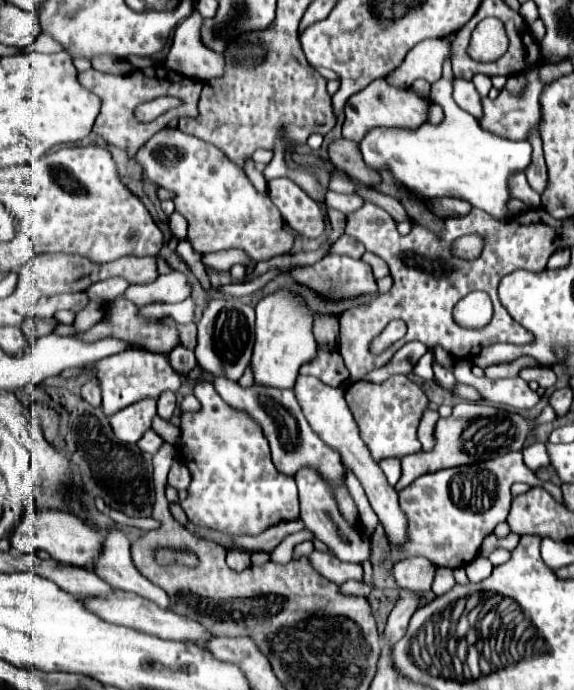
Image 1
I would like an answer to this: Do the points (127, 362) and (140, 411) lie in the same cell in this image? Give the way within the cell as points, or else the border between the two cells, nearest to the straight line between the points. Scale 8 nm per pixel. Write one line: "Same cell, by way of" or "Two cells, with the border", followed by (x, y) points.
Two cells, with the border (108, 417), (139, 400), (148, 397), (156, 399)

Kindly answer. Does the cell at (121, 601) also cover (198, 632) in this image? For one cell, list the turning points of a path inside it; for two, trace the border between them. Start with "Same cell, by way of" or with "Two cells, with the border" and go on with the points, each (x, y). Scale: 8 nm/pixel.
Same cell, by way of (146, 622)

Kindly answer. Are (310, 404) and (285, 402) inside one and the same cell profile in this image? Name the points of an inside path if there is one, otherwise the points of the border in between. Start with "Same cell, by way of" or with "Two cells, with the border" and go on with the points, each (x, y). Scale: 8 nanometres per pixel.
Two cells, with the border (293, 389), (309, 426), (330, 449), (335, 450), (339, 454), (341, 462), (343, 462), (343, 466), (346, 469)

